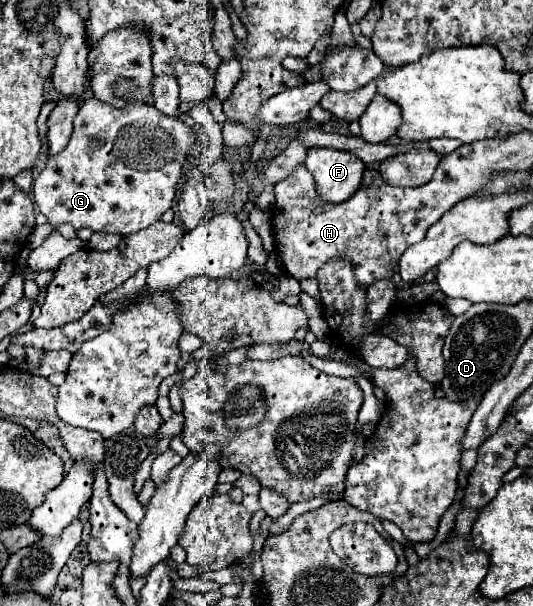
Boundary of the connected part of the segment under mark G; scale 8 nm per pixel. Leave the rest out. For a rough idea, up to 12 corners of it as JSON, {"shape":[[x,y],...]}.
{"shape":[[86,100],[32,198],[52,226],[134,234],[198,132]]}

